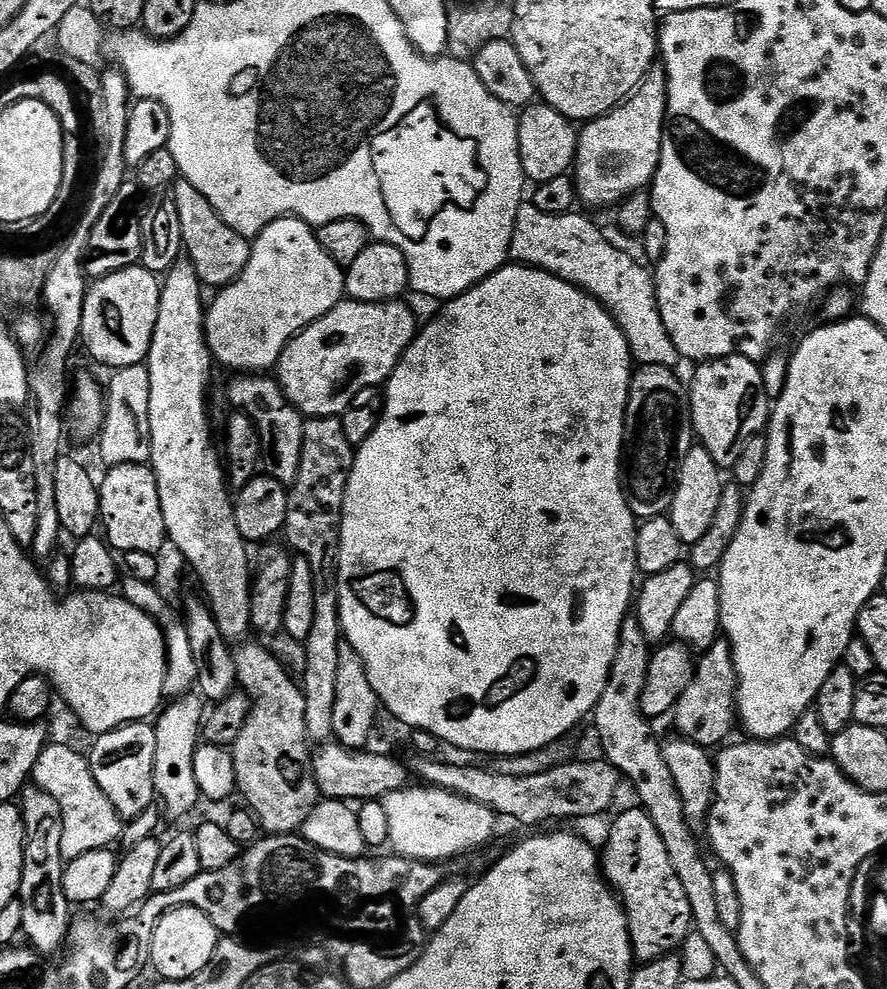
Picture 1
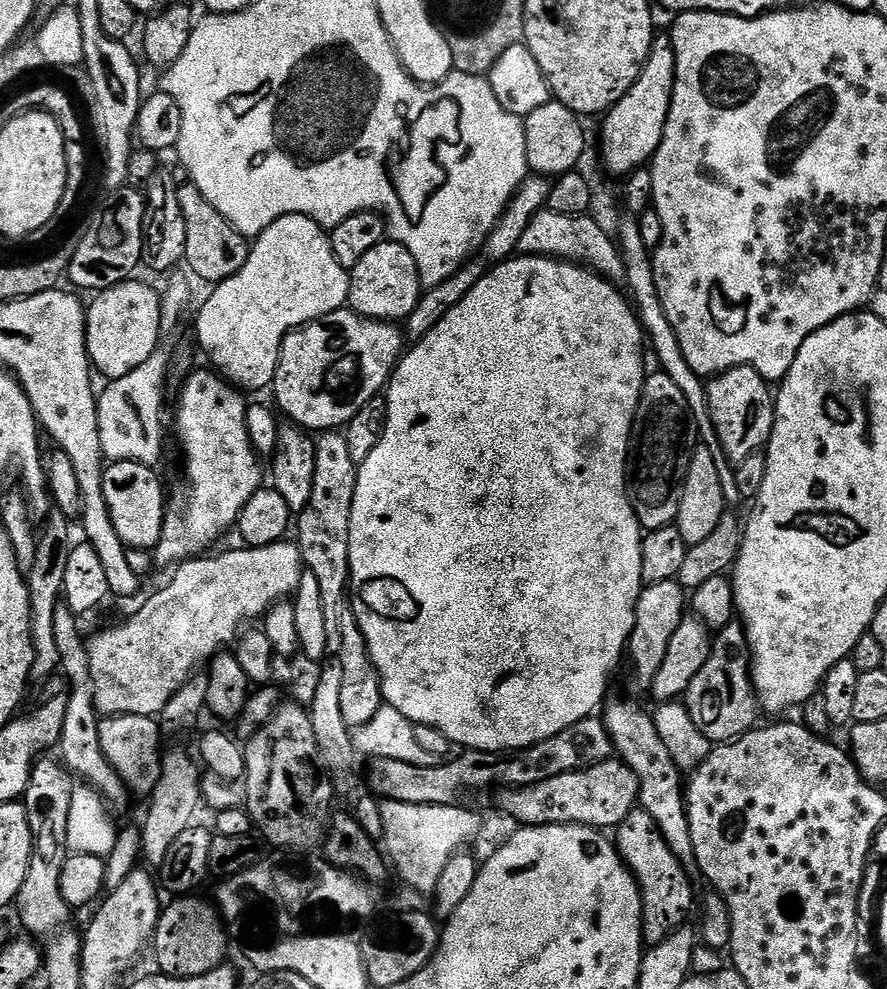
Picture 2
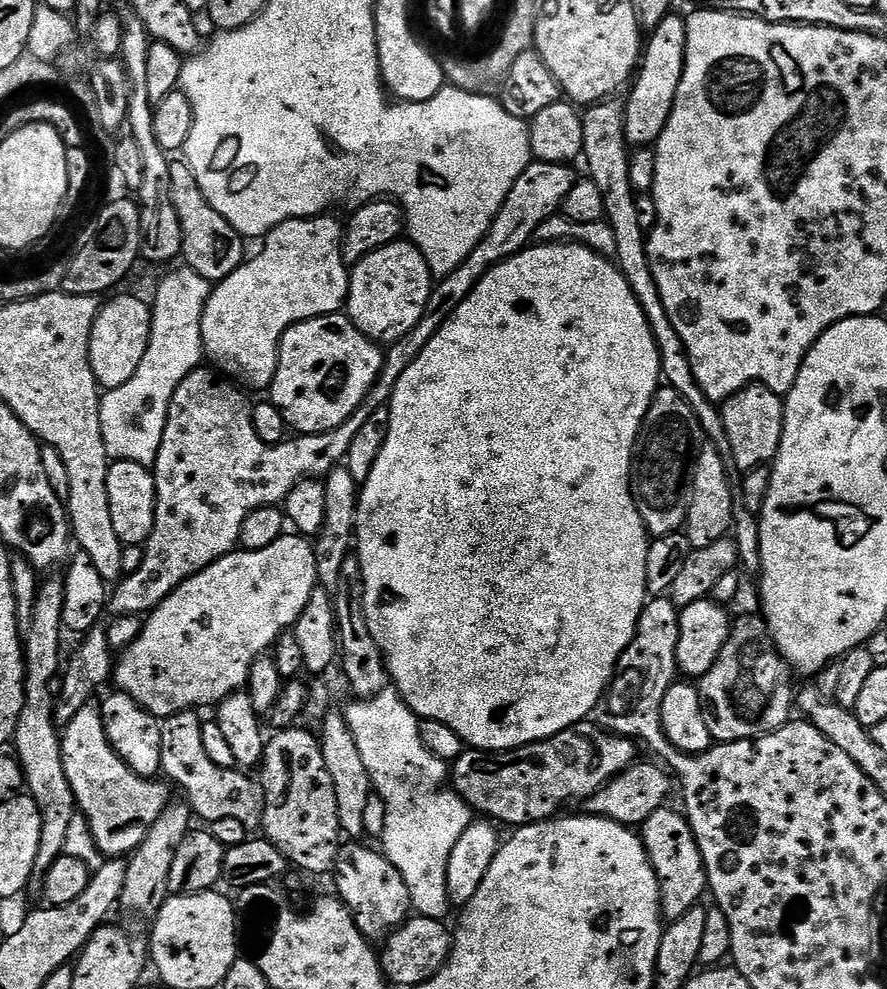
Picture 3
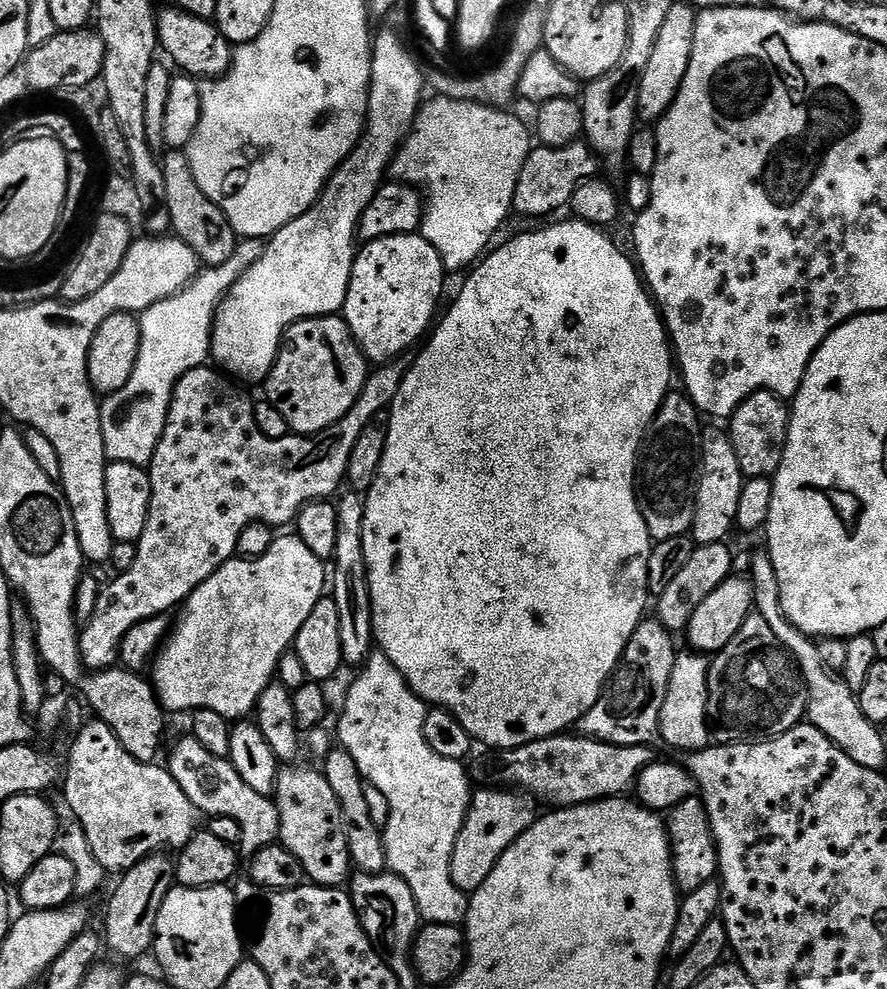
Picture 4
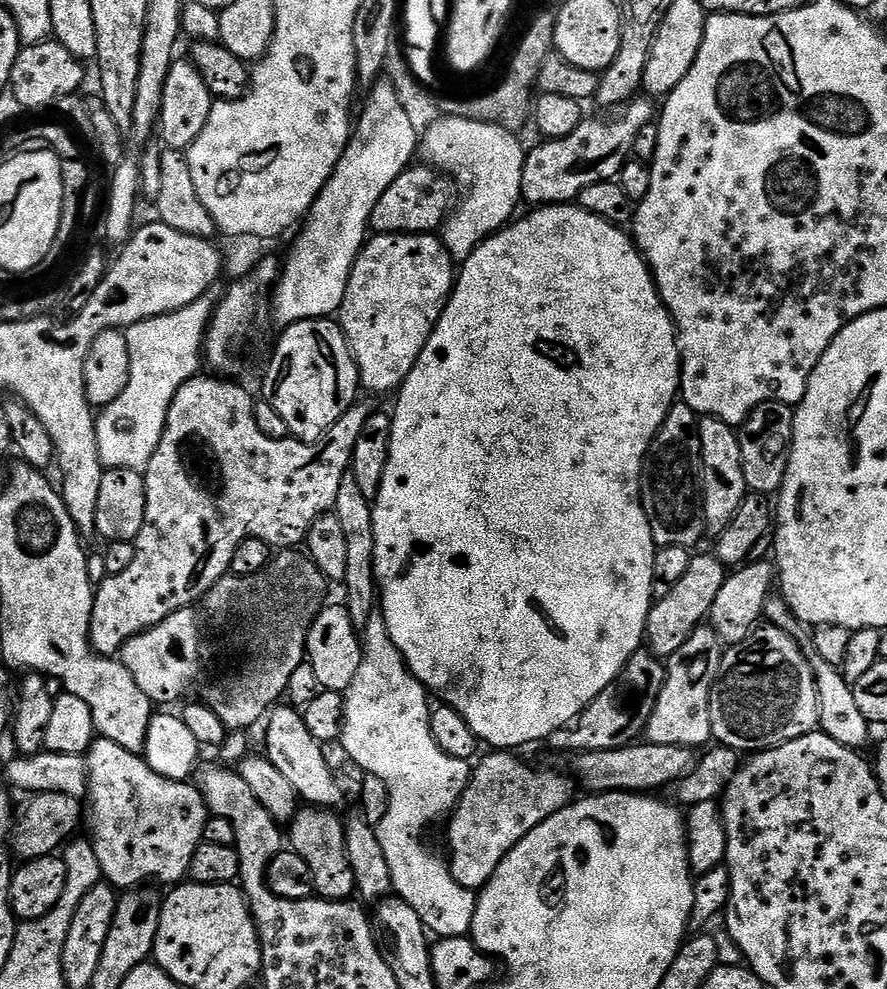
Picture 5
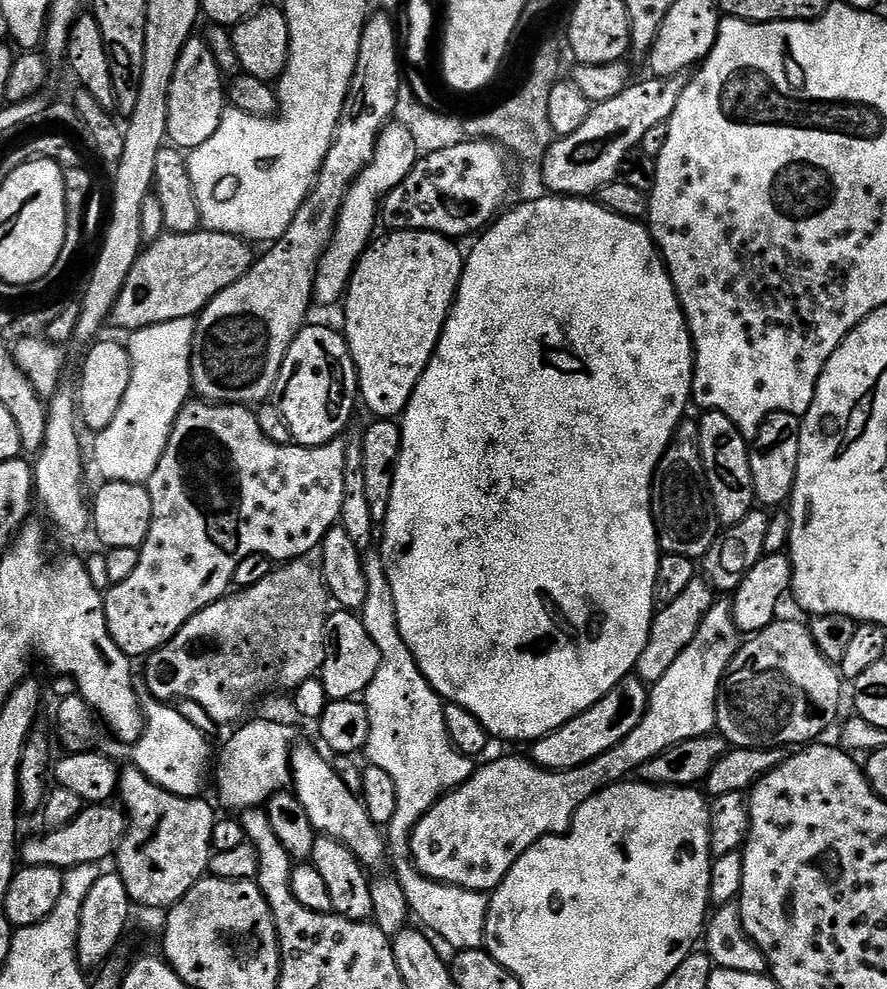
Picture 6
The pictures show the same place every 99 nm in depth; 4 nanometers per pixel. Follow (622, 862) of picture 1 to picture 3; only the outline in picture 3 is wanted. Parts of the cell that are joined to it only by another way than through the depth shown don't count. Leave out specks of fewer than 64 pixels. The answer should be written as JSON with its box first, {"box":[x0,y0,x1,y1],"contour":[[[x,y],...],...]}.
{"box":[639,806,708,921],"contour":[[[665,806],[654,810],[650,818],[639,829],[640,841],[644,843],[646,854],[654,866],[654,874],[660,883],[660,910],[665,921],[682,918],[686,910],[697,907],[708,892],[708,871],[698,850],[694,830],[683,811]]]}

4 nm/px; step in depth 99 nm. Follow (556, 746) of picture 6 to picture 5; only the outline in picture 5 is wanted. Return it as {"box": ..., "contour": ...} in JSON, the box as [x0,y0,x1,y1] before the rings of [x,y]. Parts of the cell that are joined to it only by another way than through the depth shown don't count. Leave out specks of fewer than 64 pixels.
{"box":[550,650,665,754],"contour":[[[650,650],[634,653],[620,672],[619,681],[606,686],[606,690],[602,690],[602,694],[598,694],[598,698],[594,698],[594,702],[590,702],[580,716],[557,730],[550,737],[550,744],[556,748],[569,748],[569,753],[575,754],[623,748],[626,744],[639,741],[645,735],[650,714],[654,714],[658,694],[662,694],[665,671],[665,661]]]}

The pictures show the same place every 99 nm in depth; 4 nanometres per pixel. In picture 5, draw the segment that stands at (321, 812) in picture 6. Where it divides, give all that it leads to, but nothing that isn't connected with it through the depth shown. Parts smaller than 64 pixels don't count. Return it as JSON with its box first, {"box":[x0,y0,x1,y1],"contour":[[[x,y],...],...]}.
{"box":[264,707,344,810],"contour":[[[284,707],[273,708],[266,720],[268,729],[264,732],[264,744],[268,747],[266,749],[268,761],[278,766],[282,778],[289,780],[290,786],[294,786],[297,797],[305,805],[329,810],[339,809],[339,804],[344,800],[344,792],[336,781],[339,780],[337,773],[326,766],[322,756],[323,745],[317,743],[314,734],[310,734],[310,730],[306,730],[303,715],[295,707]]]}

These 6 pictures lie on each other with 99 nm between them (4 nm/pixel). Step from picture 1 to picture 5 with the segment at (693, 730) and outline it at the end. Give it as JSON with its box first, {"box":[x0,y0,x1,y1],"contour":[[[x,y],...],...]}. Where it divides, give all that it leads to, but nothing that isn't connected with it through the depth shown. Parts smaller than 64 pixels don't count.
{"box":[710,623,819,754],"contour":[[[765,623],[753,628],[745,640],[731,645],[725,651],[716,681],[710,690],[710,726],[712,740],[717,745],[733,748],[741,754],[765,752],[767,748],[777,748],[794,738],[817,731],[819,723],[818,690],[812,667],[790,634]]]}

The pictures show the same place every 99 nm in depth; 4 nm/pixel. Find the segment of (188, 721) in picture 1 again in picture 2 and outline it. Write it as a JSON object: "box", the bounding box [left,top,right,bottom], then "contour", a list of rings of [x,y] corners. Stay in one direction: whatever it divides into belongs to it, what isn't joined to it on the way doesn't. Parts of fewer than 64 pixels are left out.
{"box":[140,752,202,866],"contour":[[[184,752],[163,753],[160,762],[160,777],[158,786],[153,790],[148,804],[148,817],[140,828],[143,859],[149,865],[158,866],[166,858],[170,846],[182,830],[193,827],[196,811],[202,808],[202,772]]]}

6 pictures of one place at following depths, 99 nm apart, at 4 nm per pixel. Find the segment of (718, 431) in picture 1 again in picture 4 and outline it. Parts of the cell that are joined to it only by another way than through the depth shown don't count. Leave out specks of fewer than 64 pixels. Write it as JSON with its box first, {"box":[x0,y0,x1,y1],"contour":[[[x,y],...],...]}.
{"box":[730,391,789,480],"contour":[[[766,391],[750,394],[750,398],[736,407],[736,412],[730,418],[730,435],[734,454],[738,454],[738,466],[742,466],[745,478],[753,480],[775,476],[786,450],[789,415],[789,405],[781,397]]]}

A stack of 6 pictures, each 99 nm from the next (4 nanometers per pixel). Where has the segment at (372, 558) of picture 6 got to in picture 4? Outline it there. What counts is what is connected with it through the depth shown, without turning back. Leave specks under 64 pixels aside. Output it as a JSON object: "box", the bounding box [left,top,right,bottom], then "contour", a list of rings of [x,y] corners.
{"box":[338,651,474,925],"contour":[[[373,651],[359,672],[360,677],[348,688],[344,709],[338,712],[338,744],[350,754],[350,758],[354,758],[365,781],[386,794],[390,814],[384,823],[382,835],[387,867],[392,875],[400,876],[402,882],[410,886],[410,894],[414,894],[414,902],[424,924],[463,925],[470,896],[452,880],[452,855],[468,807],[472,804],[474,784],[469,769],[461,761],[442,758],[442,754],[434,754],[434,750],[430,750],[424,737],[426,705],[416,697],[414,690],[410,690],[394,662],[390,662],[384,652]]]}

